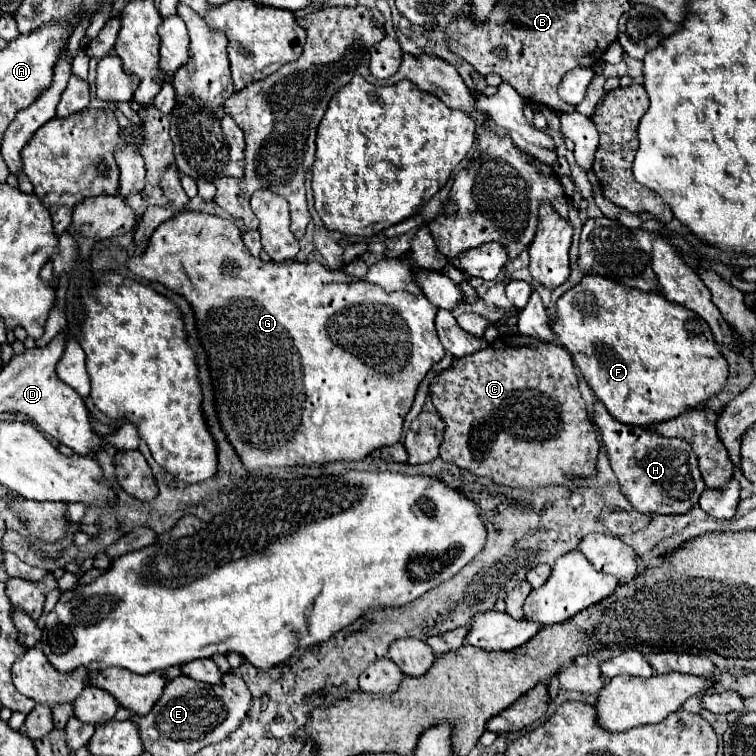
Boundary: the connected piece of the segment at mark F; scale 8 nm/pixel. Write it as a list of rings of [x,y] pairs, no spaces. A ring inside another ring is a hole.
[[[584,276],[582,282],[578,286],[574,286],[572,290],[568,290],[558,302],[556,302],[556,316],[558,320],[554,320],[552,330],[556,334],[556,342],[562,344],[574,358],[574,362],[578,364],[580,372],[584,374],[586,382],[590,384],[592,392],[596,394],[596,398],[610,410],[610,414],[624,422],[624,424],[632,424],[632,426],[650,426],[650,424],[660,424],[672,418],[678,418],[680,414],[684,414],[686,410],[700,410],[712,396],[716,396],[728,378],[728,362],[726,358],[720,354],[716,340],[712,336],[712,330],[708,328],[708,324],[694,312],[690,312],[688,308],[680,306],[680,304],[672,304],[668,302],[660,292],[642,292],[638,288],[628,288],[624,284],[618,284],[606,276]]]

